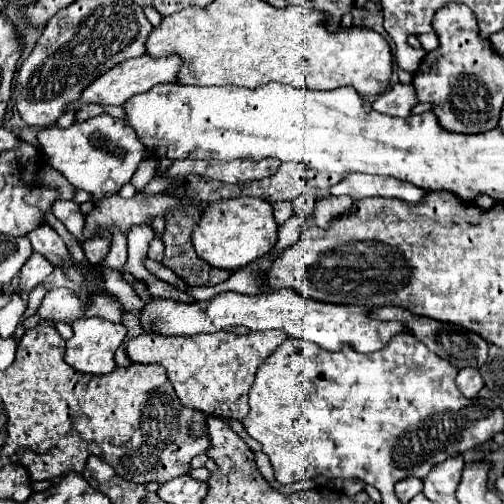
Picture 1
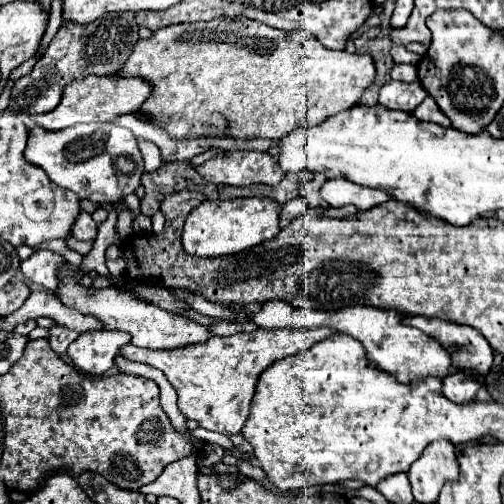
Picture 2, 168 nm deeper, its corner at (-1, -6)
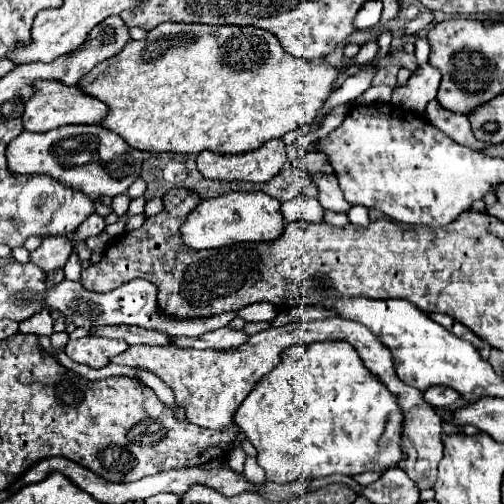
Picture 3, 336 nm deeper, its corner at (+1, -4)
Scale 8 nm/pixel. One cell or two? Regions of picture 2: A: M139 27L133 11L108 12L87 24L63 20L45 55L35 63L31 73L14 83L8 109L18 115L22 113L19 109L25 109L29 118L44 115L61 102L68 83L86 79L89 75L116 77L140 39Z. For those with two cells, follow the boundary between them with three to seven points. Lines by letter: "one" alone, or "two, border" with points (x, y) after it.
A: one

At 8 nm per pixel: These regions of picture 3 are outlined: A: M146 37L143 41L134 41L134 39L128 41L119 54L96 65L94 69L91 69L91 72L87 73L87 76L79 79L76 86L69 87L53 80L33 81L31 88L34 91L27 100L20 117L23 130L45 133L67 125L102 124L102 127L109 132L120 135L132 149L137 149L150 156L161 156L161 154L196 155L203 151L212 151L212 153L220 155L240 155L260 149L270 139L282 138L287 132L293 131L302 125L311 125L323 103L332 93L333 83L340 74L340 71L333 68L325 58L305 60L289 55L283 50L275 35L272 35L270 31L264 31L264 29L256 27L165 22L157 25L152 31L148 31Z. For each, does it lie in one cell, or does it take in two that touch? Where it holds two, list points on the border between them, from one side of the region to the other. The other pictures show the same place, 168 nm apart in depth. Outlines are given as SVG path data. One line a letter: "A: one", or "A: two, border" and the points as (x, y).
A: two, border (75, 86), (100, 100), (107, 107), (101, 123)

